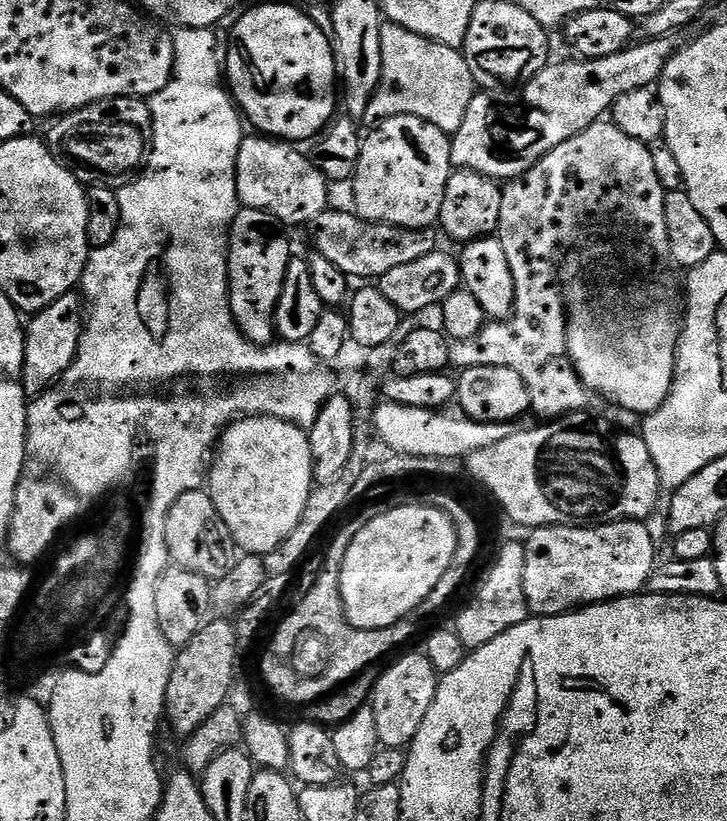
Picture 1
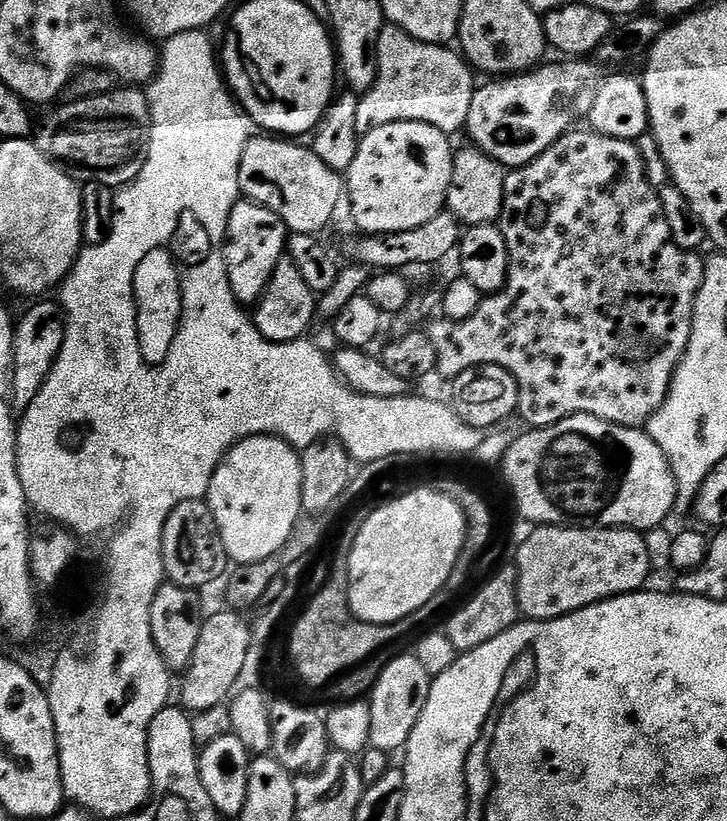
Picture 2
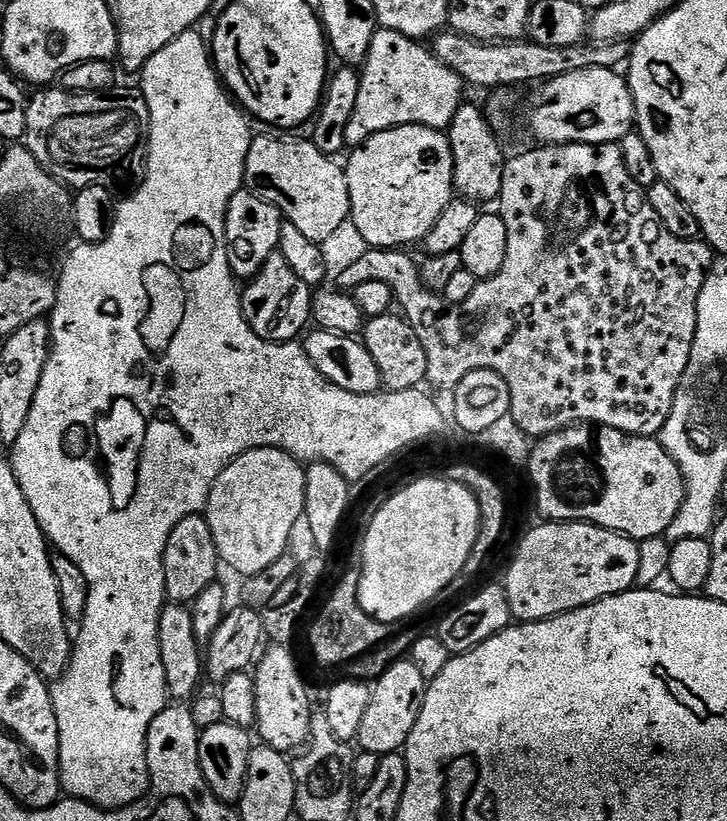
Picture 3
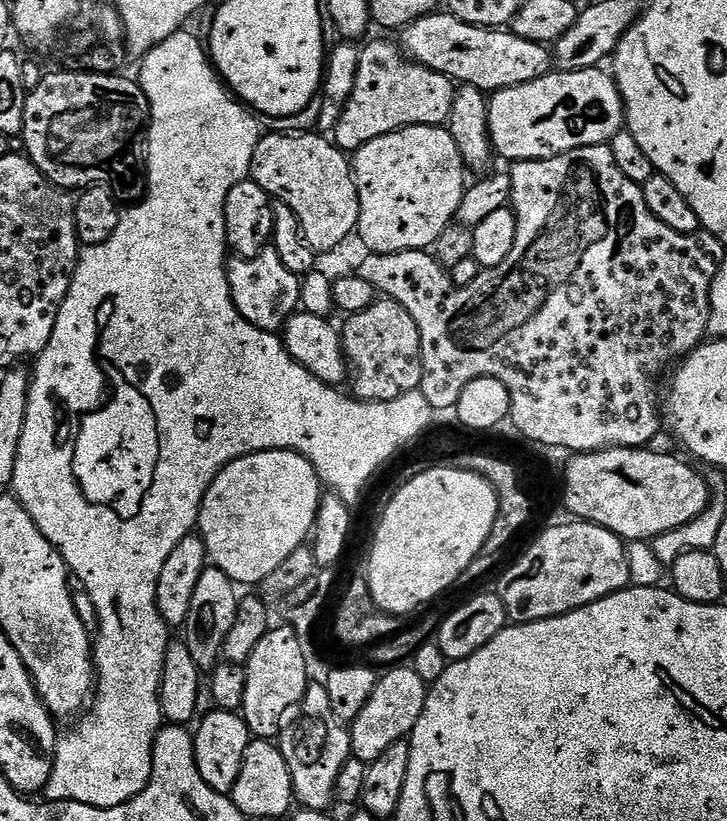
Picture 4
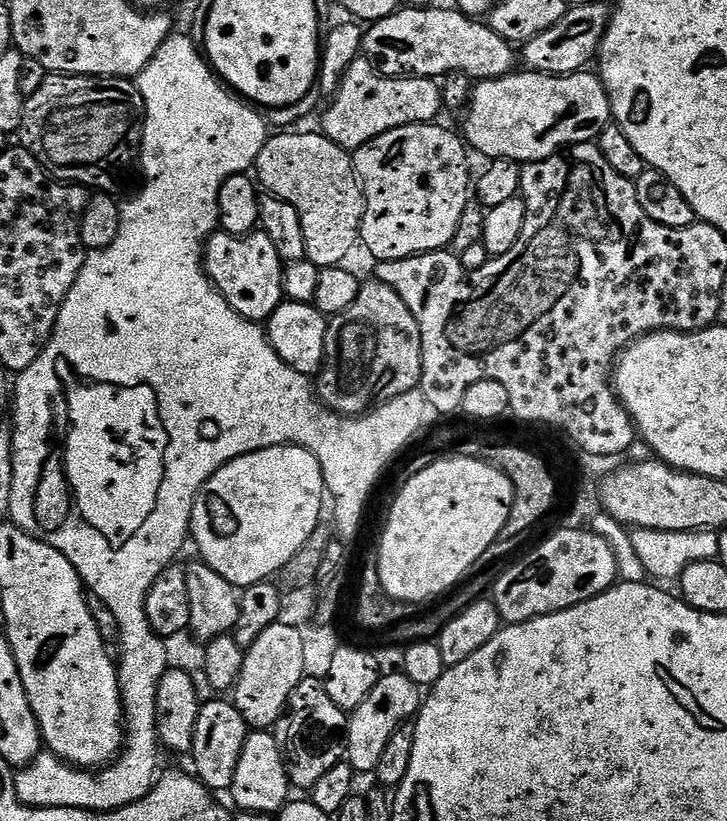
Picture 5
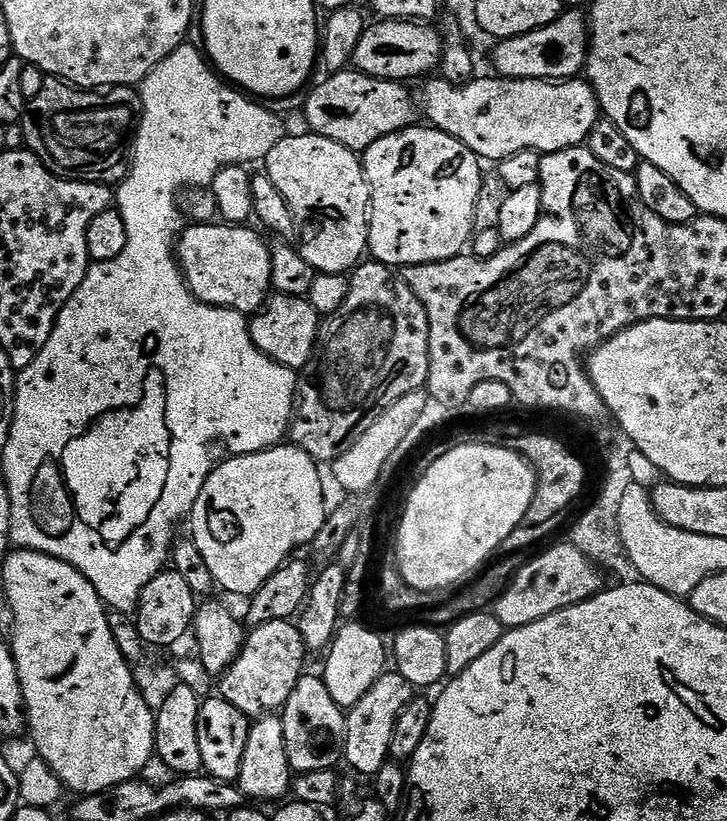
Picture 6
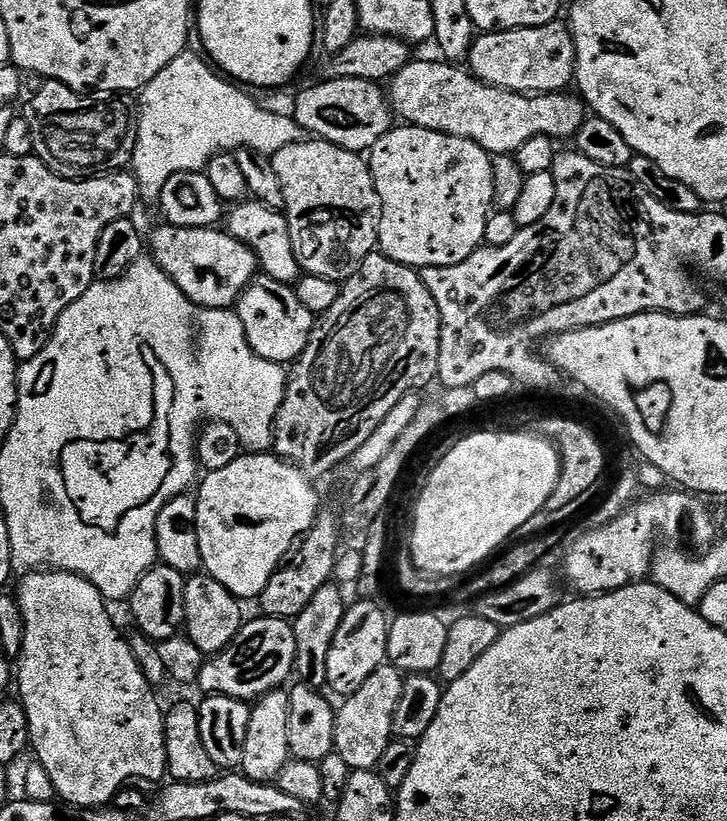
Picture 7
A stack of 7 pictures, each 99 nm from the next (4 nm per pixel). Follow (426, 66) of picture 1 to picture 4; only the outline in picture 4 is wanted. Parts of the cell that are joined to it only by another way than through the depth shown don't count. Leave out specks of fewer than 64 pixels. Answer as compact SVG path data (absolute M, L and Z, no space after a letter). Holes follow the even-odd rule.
M371 40L363 45L352 97L346 102L334 133L336 147L345 154L354 154L366 142L397 132L399 128L413 128L415 124L447 125L457 89L449 76L409 60L390 41Z

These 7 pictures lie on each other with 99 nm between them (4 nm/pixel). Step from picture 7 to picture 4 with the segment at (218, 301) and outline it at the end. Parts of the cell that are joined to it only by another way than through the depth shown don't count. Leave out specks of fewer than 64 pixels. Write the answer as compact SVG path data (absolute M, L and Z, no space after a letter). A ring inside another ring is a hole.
M266 247L249 260L232 258L228 261L228 281L230 294L234 298L234 306L238 306L238 314L246 318L258 330L279 333L284 323L300 308L301 277L295 276L278 258L278 250Z

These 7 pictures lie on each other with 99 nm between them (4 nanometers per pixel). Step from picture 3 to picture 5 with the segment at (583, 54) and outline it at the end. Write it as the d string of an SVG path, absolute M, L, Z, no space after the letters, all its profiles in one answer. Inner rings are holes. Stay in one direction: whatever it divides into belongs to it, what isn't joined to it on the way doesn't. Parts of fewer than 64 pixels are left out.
M455 7L407 8L371 21L364 33L363 55L383 75L444 78L449 72L461 72L474 82L507 76L518 64L518 52L487 23L465 16Z

